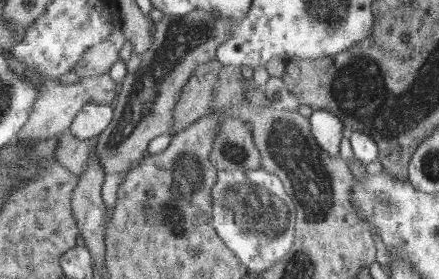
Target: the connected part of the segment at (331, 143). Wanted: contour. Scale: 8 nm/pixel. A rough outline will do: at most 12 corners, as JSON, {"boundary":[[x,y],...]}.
{"boundary":[[333,112],[310,117],[319,145],[339,156],[344,123]]}

